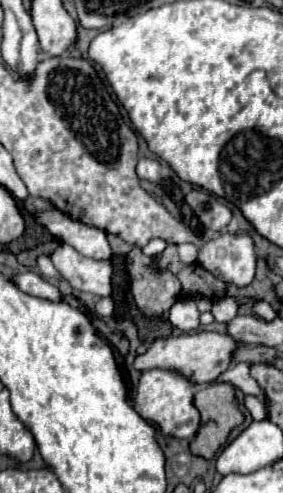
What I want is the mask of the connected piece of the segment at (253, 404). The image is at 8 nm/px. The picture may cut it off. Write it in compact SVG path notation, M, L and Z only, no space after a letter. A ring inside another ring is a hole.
M247 396L247 398L245 398L245 406L247 406L247 410L251 412L253 420L265 420L265 418L267 418L267 412L265 412L263 404L261 404L255 396Z

